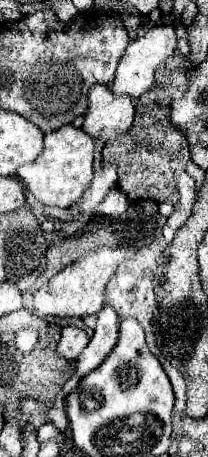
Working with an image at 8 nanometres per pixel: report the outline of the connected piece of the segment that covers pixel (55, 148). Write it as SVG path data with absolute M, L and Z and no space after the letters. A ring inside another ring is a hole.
M64 125L58 131L44 135L42 153L32 163L20 165L16 175L24 181L24 185L40 203L48 207L68 209L82 197L84 189L92 181L92 155L94 155L94 139L82 129L76 129L74 125Z

